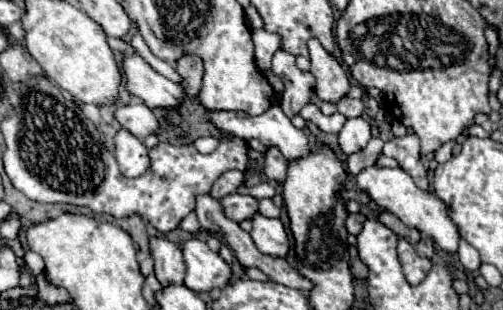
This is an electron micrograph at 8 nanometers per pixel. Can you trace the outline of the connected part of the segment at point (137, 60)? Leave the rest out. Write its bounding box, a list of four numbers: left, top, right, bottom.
[123,48,181,106]

